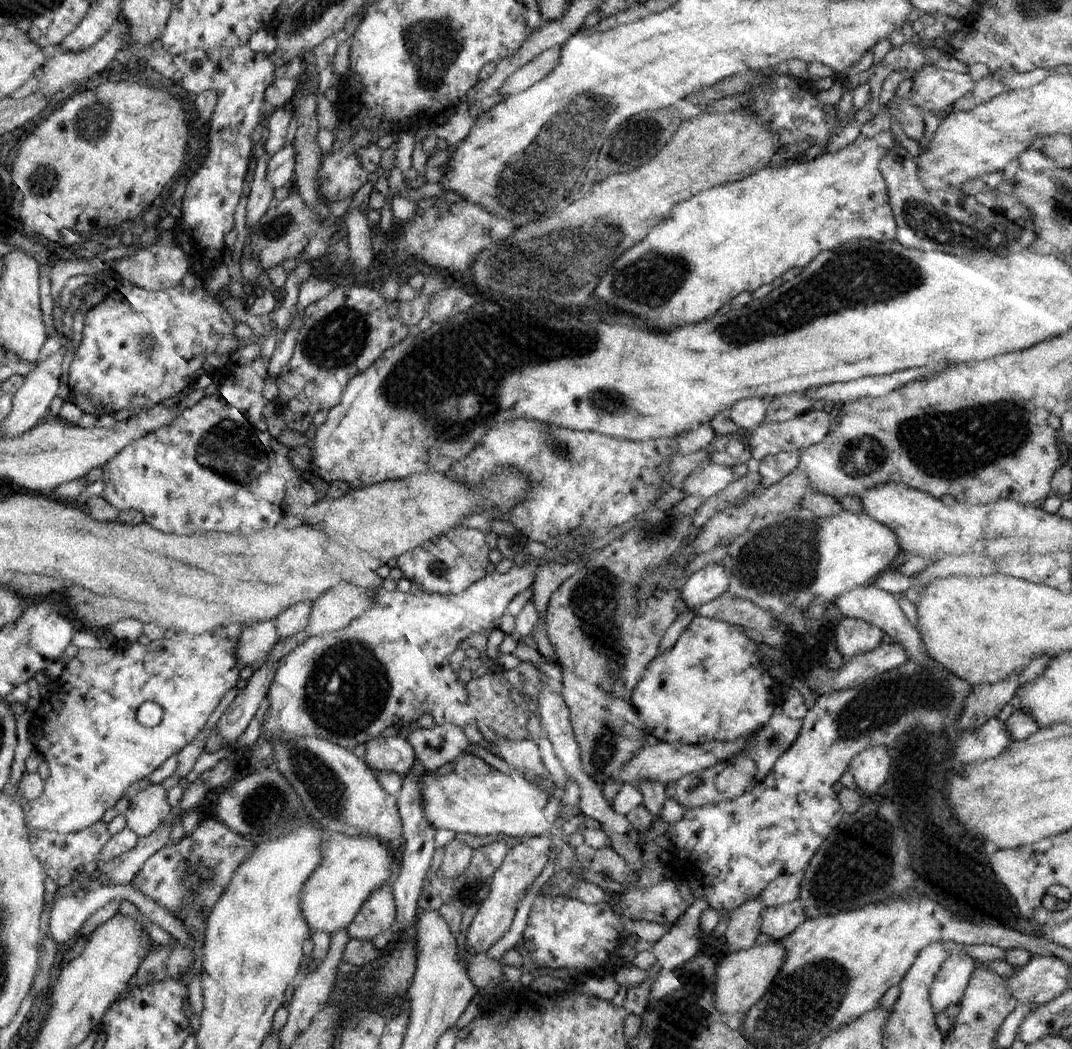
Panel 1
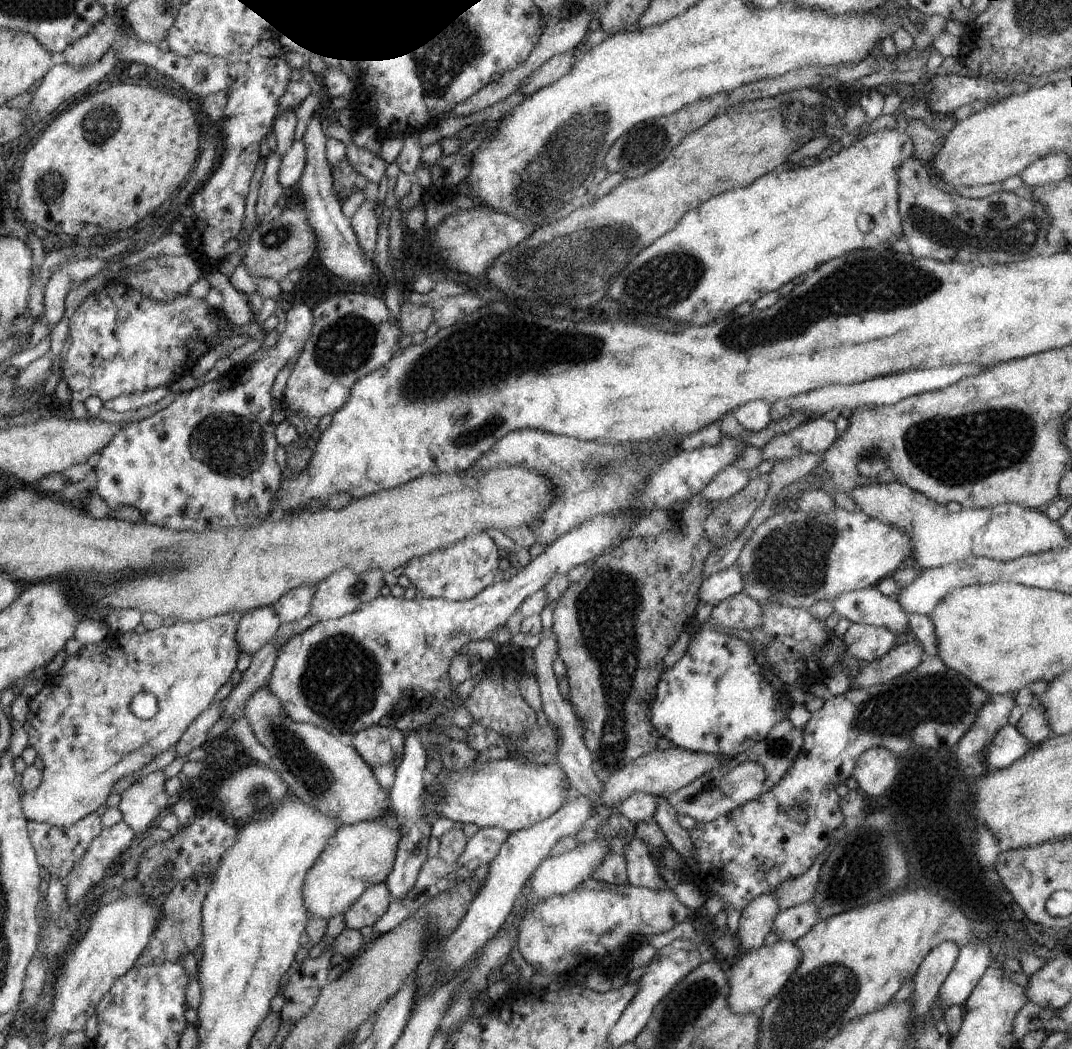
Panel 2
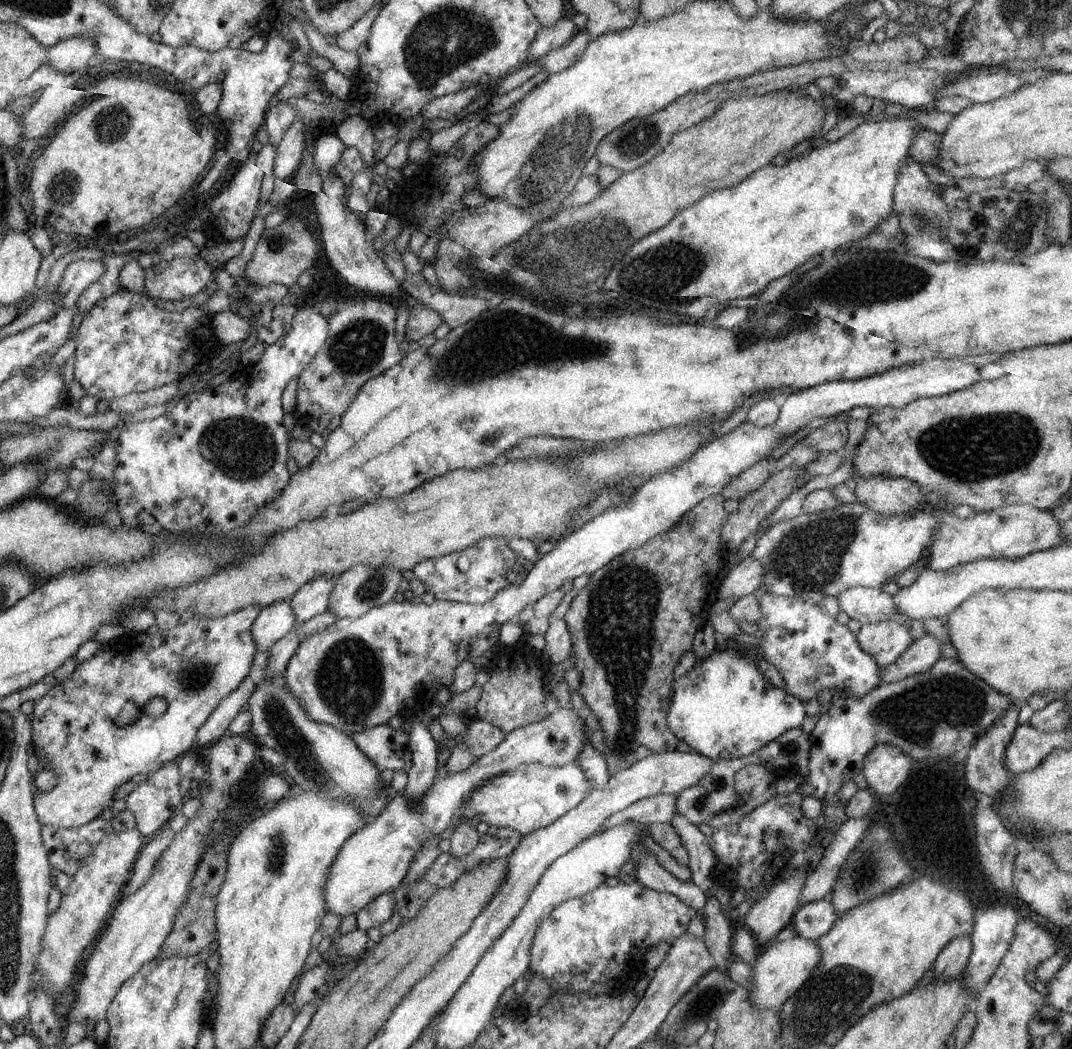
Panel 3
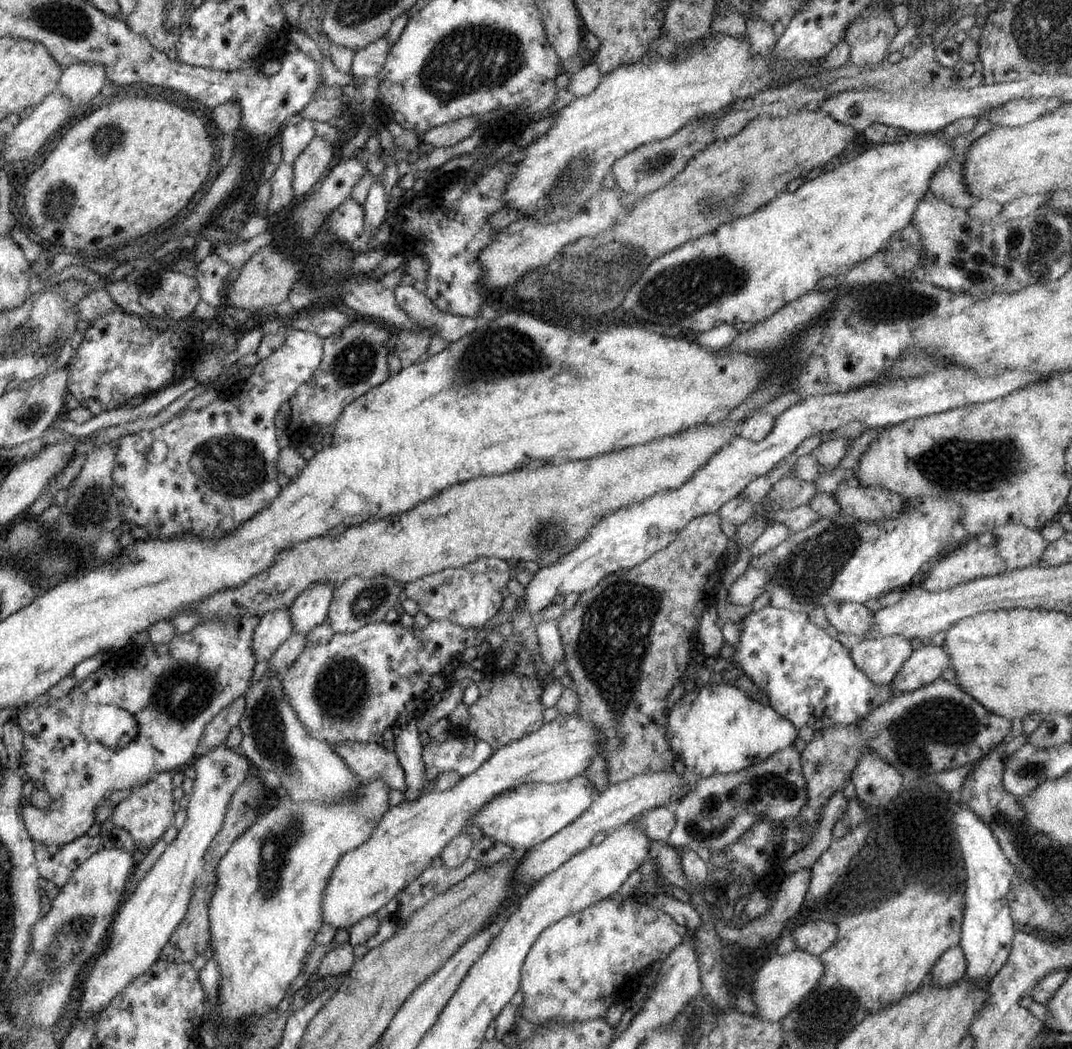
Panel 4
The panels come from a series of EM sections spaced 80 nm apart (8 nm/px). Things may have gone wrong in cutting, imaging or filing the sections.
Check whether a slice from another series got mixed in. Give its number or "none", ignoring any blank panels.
none

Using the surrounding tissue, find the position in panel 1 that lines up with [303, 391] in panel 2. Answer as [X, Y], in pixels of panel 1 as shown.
[297, 384]

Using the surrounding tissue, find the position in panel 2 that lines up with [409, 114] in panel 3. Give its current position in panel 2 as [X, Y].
[419, 117]

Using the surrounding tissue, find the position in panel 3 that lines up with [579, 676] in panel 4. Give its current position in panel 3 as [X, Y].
[587, 657]

